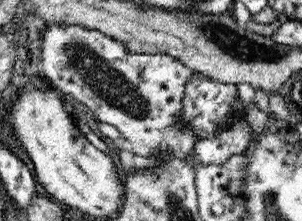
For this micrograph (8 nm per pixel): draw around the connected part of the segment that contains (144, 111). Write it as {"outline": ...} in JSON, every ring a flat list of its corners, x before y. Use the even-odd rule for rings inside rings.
{"outline":[[68,23,47,26,49,29,43,39,43,71,51,79,53,89,63,91,89,107,99,122,115,126,126,139,130,151,138,156,151,160,159,155,169,156,169,159,187,159,195,155,197,141,203,139,196,137,196,130,181,118,185,85,189,83,189,77,193,77,192,69,173,56,131,53,125,44,97,30]]}

